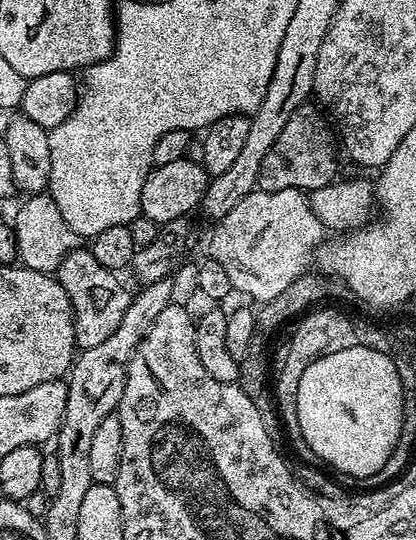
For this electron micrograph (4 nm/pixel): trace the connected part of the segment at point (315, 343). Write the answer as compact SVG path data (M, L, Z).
M314 308L296 323L293 339L289 342L289 351L281 362L281 371L275 374L275 400L277 396L277 410L281 413L281 422L285 425L285 434L293 441L293 446L303 456L309 454L307 440L303 440L303 432L299 428L299 412L297 411L297 397L299 396L299 380L303 380L303 372L315 361L332 350L342 350L348 346L358 345L358 323L353 323L341 308Z

